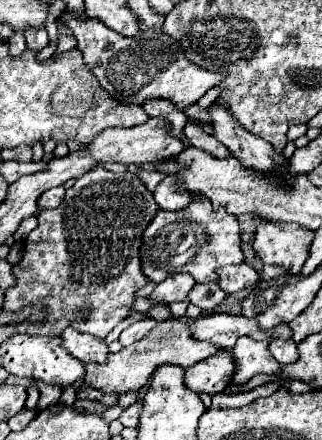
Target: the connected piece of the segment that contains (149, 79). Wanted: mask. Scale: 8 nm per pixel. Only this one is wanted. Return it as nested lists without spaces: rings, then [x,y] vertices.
[[[76,18],[70,22],[70,30],[78,40],[76,48],[84,54],[86,66],[98,78],[100,86],[120,102],[142,104],[148,98],[168,98],[184,108],[226,78],[226,74],[210,72],[188,60],[180,44],[162,30],[144,28],[136,36],[122,36],[94,18],[86,18],[86,22],[78,22]]]

